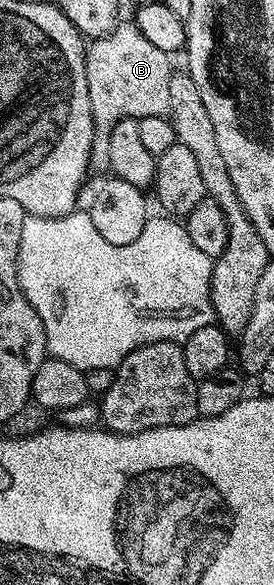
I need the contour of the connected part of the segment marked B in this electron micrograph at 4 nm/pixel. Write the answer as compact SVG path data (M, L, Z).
M133 24L116 25L105 36L94 39L86 47L87 83L90 112L94 118L94 136L89 168L103 174L110 169L109 136L121 118L141 119L145 116L169 115L169 80L173 73L172 59L161 48L149 44Z

